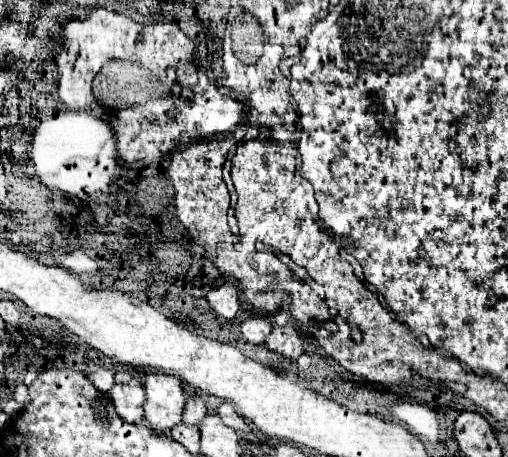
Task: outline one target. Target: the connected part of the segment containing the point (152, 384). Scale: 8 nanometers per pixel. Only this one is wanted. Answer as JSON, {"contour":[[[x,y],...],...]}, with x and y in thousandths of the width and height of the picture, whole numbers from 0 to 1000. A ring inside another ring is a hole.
{"contour":[[[295,814],[287,823],[283,853],[291,867],[283,884],[287,923],[311,954],[339,945],[358,923],[366,884],[358,862],[358,832],[323,814]]]}

